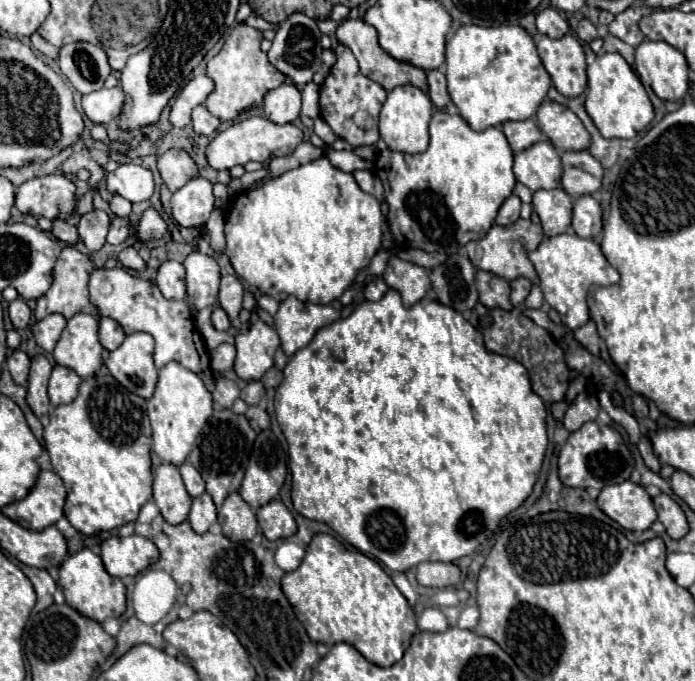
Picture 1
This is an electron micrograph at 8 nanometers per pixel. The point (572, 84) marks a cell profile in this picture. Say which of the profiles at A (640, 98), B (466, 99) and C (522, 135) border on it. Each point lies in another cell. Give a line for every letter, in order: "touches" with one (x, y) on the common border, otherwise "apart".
A: touches (586, 78)
B: touches (542, 63)
C: apart

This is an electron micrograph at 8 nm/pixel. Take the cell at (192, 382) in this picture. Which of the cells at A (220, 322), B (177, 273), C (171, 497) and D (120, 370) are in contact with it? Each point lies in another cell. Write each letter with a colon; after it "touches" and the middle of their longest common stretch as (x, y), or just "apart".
A: apart
B: apart
C: touches (169, 463)
D: touches (155, 386)

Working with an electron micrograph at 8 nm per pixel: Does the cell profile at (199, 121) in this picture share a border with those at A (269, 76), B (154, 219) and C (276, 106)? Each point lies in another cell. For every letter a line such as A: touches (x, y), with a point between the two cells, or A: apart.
A: touches (212, 113)
B: apart
C: apart

